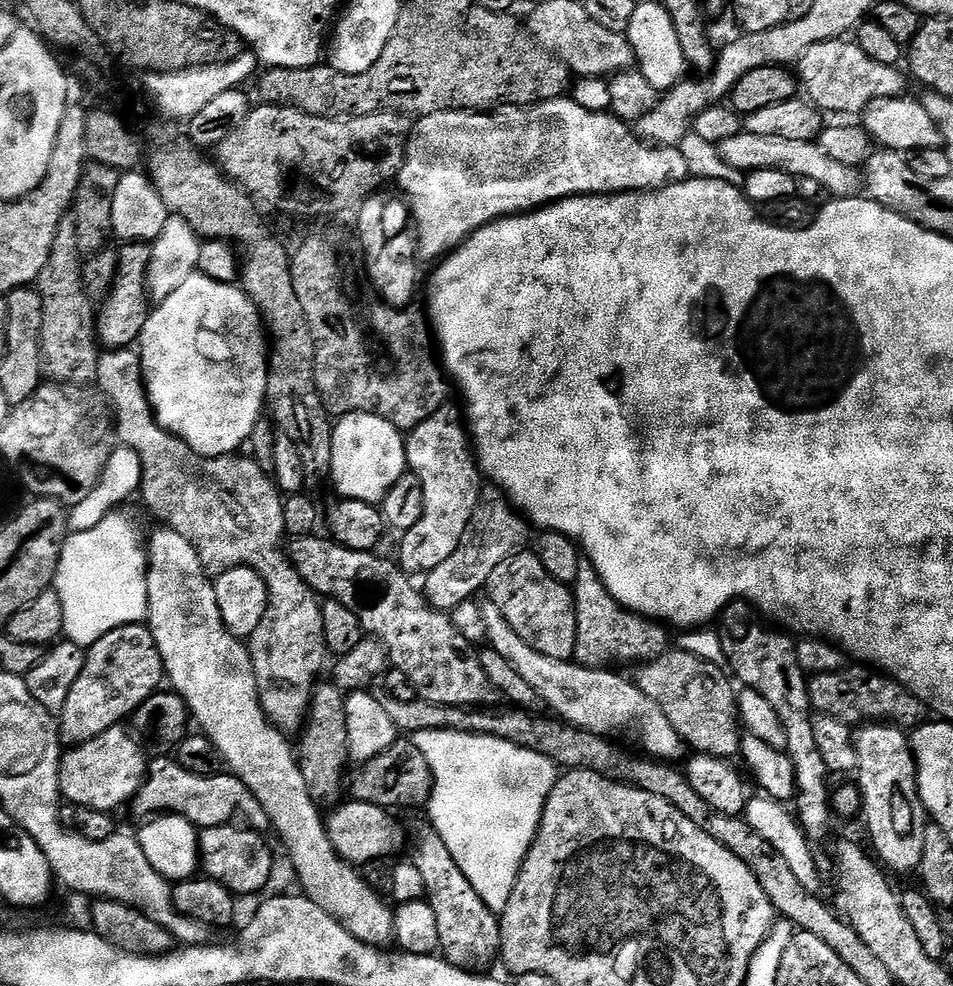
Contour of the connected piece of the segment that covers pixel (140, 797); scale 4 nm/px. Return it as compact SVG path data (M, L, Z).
M153 759L148 766L148 774L144 777L144 784L131 801L133 808L140 818L148 818L153 814L175 814L186 818L197 829L213 828L219 824L230 824L239 819L245 825L257 830L269 827L266 810L254 798L254 794L245 784L234 775L221 774L219 776L203 776L202 774L190 774L177 764L175 759L168 760Z

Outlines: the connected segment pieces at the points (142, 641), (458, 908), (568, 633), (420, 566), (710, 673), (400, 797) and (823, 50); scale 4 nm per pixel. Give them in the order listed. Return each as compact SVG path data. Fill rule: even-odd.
M127 624L110 630L98 642L94 642L91 648L87 649L82 666L82 674L78 674L78 682L70 686L70 695L66 698L66 706L62 706L58 713L60 725L60 738L65 745L75 746L85 744L98 734L106 730L123 725L124 720L131 717L165 683L164 663L158 654L158 646L150 631L144 624Z
M423 822L416 828L416 837L411 837L410 848L412 844L412 856L410 863L418 866L418 871L422 874L422 882L426 886L424 891L429 906L434 910L434 918L438 918L438 938L440 939L439 951L444 959L451 962L459 968L475 969L475 964L488 964L494 961L500 954L500 918L497 913L490 910L490 906L486 906L486 902L482 902L482 898L478 894L478 890L474 890L474 886L470 886L470 878L466 878L466 874L462 874L458 862L454 862L454 854L450 854L450 850L446 850L446 842L442 842L442 838L436 833L431 823Z
M528 551L516 552L510 558L498 562L498 566L494 566L494 574L490 574L486 585L487 599L494 606L498 606L498 610L502 610L502 618L506 618L506 622L510 622L516 633L530 646L534 646L538 654L546 654L546 658L571 661L576 655L576 599L572 596L571 587L551 577L543 569L537 553Z
M445 406L438 409L426 422L414 426L408 433L404 442L408 466L422 482L424 491L424 509L422 518L418 518L417 524L410 526L408 532L403 533L400 539L400 556L398 563L405 572L409 574L427 574L434 570L434 566L442 566L450 554L458 548L458 542L462 542L462 534L466 534L466 526L476 509L476 503L480 497L482 487L482 473L479 463L474 455L474 445L470 439L469 429L465 421L452 406Z
M679 650L663 652L655 660L641 663L637 668L640 669L634 675L634 683L644 691L646 698L658 702L662 714L670 718L670 726L678 730L680 739L689 749L692 748L697 753L709 752L712 756L731 761L740 756L742 725L738 715L738 692L737 689L732 689L733 681L725 669L714 666L714 662L706 662L706 658L698 658Z
M398 738L386 750L374 758L357 763L355 767L346 776L346 792L353 800L397 810L396 808L406 808L410 804L424 806L432 799L430 762L426 762L426 754L418 750L415 739Z
M841 38L830 42L818 42L810 46L798 58L798 80L811 100L821 112L863 113L875 99L903 97L905 73L899 67L874 62L851 39Z

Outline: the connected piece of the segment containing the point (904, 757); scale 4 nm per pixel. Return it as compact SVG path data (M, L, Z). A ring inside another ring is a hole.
M868 722L855 733L855 738L858 766L854 773L854 780L860 790L862 817L864 816L865 822L868 823L868 836L872 839L871 851L875 859L889 873L915 873L920 867L922 858L922 834L926 823L926 813L916 785L916 756L912 753L909 733L895 724Z

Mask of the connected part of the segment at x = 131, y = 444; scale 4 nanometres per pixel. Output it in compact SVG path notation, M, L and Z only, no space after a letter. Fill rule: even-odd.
M131 347L101 351L95 383L108 400L108 407L112 409L117 441L123 447L133 448L142 462L144 473L139 495L144 496L145 506L160 519L159 523L181 532L192 543L194 550L198 550L198 558L209 573L219 574L226 568L253 568L266 582L266 612L262 614L258 626L254 626L254 634L247 637L248 653L254 666L254 678L258 682L258 698L268 719L285 734L299 733L303 729L308 710L312 707L312 693L318 680L316 675L324 664L326 649L322 634L321 601L288 561L286 533L282 522L284 496L276 487L275 479L261 470L251 455L203 456L190 450L190 446L186 446L186 442L178 439L174 433L167 432L156 421L156 413L148 400L139 351Z

